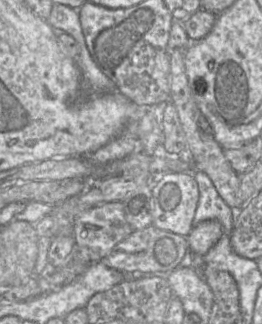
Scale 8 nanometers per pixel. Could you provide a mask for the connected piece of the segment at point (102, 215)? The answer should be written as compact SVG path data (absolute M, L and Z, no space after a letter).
M116 201L81 213L75 220L73 235L76 246L89 249L89 258L96 263L133 231L126 220L122 201Z

